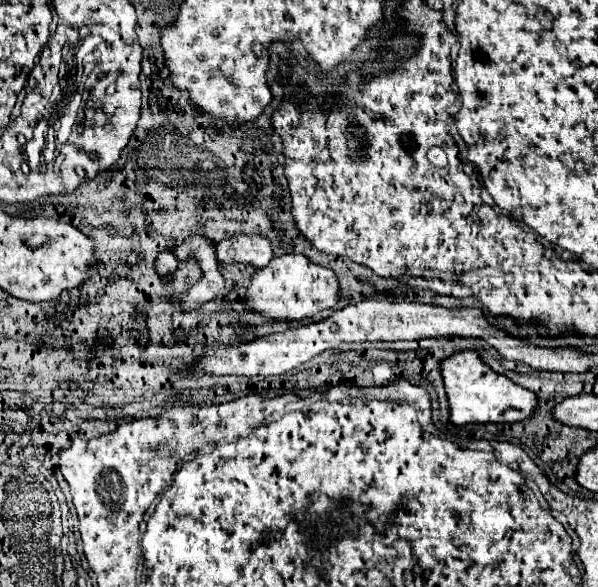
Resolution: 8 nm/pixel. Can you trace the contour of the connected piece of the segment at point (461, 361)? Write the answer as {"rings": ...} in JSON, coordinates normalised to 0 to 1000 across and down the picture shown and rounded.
{"rings":[[[791,596],[758,600],[737,613],[737,641],[751,681],[751,719],[771,722],[811,722],[811,719],[868,719],[895,702],[898,678],[891,668],[871,661],[851,644],[818,630],[818,624]]]}

